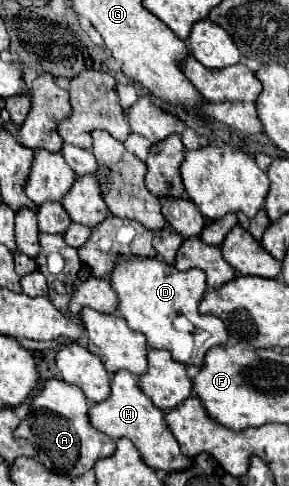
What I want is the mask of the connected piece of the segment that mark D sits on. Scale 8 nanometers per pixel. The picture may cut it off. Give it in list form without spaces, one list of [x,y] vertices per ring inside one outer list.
[[[119,256],[119,264],[111,274],[111,286],[119,296],[119,314],[127,324],[147,336],[149,348],[165,348],[177,362],[203,366],[207,350],[229,340],[229,332],[219,318],[199,314],[199,302],[207,292],[205,274],[199,268],[179,272],[157,258],[125,260]]]

